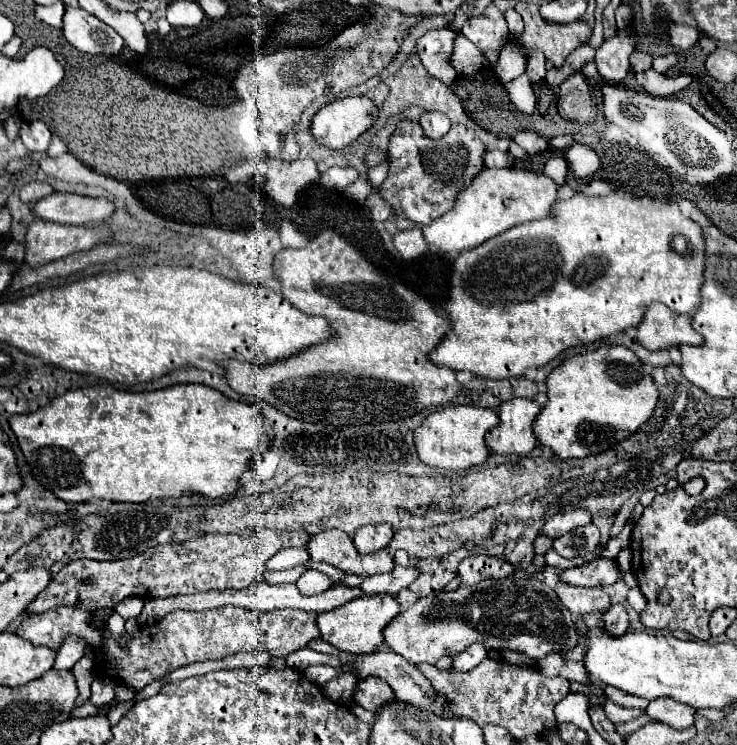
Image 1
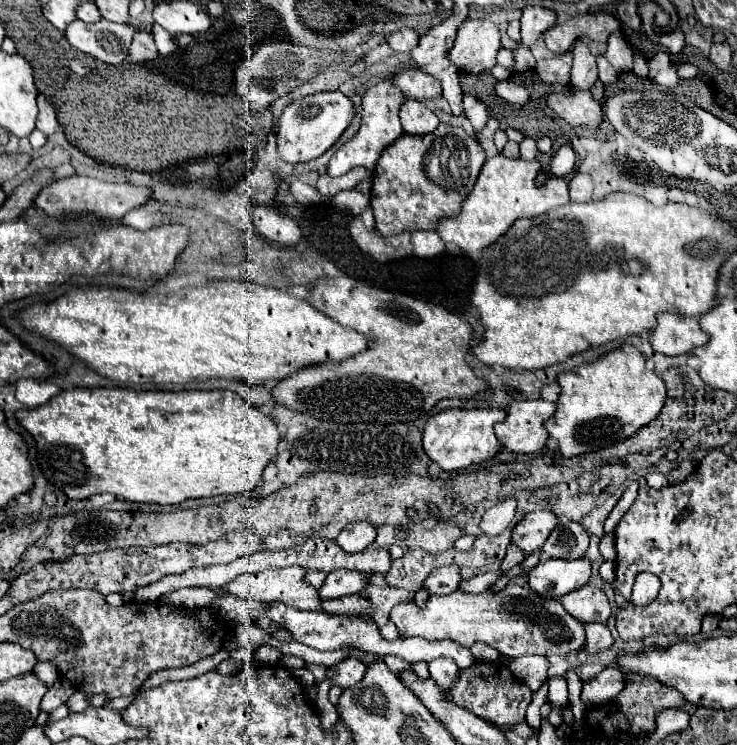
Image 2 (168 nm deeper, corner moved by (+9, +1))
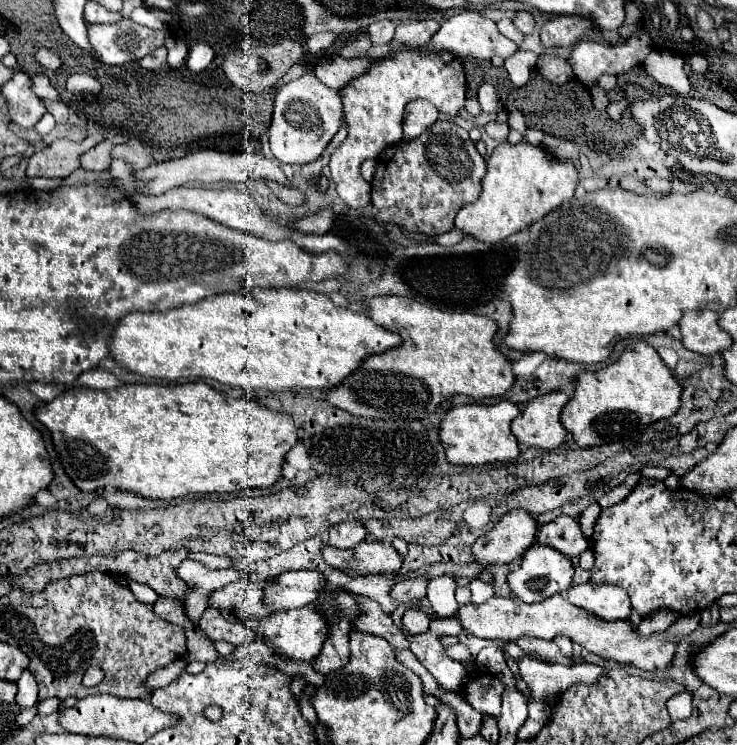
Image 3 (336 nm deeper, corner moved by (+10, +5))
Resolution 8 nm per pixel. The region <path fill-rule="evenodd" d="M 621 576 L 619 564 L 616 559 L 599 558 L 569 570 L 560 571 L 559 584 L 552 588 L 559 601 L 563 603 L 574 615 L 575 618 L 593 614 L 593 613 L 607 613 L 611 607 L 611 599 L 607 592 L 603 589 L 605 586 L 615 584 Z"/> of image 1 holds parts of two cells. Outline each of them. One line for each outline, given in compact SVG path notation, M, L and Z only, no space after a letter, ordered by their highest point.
M599 558L569 570L560 571L560 581L567 585L592 589L615 584L621 576L616 559Z
M559 581L559 584L552 589L559 601L569 609L571 615L579 619L587 614L609 611L612 605L611 599L603 588L584 589Z

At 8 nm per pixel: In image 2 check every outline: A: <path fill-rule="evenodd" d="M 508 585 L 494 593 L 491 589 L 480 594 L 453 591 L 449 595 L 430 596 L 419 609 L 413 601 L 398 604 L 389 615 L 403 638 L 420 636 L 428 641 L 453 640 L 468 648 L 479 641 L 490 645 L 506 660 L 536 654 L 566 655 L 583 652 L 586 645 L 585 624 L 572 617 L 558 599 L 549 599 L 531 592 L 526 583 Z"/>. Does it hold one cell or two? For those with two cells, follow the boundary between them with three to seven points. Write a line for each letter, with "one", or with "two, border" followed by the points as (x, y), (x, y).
A: one

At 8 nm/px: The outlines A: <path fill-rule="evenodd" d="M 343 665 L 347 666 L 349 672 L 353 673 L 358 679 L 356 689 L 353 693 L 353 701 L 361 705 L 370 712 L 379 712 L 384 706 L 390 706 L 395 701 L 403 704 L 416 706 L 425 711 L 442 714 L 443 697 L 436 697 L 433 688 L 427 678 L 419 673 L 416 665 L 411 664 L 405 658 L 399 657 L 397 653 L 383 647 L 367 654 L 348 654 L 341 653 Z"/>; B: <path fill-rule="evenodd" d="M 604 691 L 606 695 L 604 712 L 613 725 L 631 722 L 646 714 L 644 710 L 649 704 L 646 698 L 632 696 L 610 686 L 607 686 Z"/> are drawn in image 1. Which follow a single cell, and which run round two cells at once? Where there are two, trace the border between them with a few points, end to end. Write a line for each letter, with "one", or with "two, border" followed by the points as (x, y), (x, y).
A: two, border (358, 681), (372, 676), (378, 677), (390, 687), (398, 700)
B: two, border (606, 699), (623, 707), (634, 707), (643, 711)

